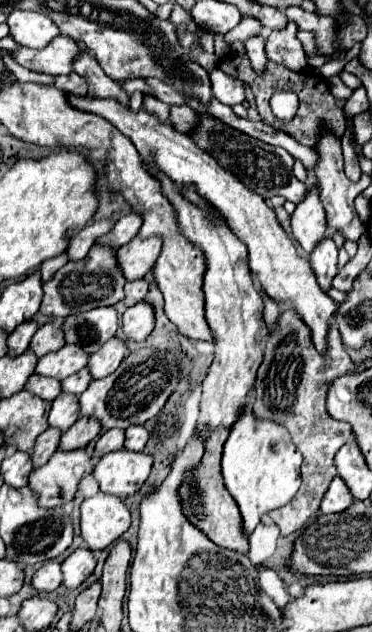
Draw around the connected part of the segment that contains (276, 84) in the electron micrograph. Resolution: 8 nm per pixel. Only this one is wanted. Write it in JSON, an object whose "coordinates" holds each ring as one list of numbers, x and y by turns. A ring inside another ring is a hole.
{"coordinates":[[228,52,224,58,220,58,218,68,224,70,226,74,230,74,230,76,234,76,234,78,240,78,242,82,250,84,250,88,252,88,252,92,254,92,254,96,256,96,256,106,258,106,258,112,260,112,262,120,264,120,266,124,278,128,278,130,288,132,288,134,294,136,300,144,318,146,322,128,328,130,328,132,332,132,332,134,336,134,338,138,342,138,342,134,344,134,344,130,346,130,344,114,342,114,340,108,336,108,334,96,330,94,328,84,326,84,326,80,324,80,322,76,318,76,318,74,314,74,314,72,292,72,292,70,288,70,288,68,284,68,284,66,278,66,278,64,274,64,274,62,272,62,270,68,266,70,266,76,258,76,256,72,252,72,248,56,238,56,238,54,232,54,232,52],[280,90,292,90,292,92,296,92,298,98,300,98,300,108,298,108,296,116,294,116,288,124,280,124,280,122,276,120,276,116,270,112,270,104,268,104,270,96,272,96,274,92,280,92]]}

